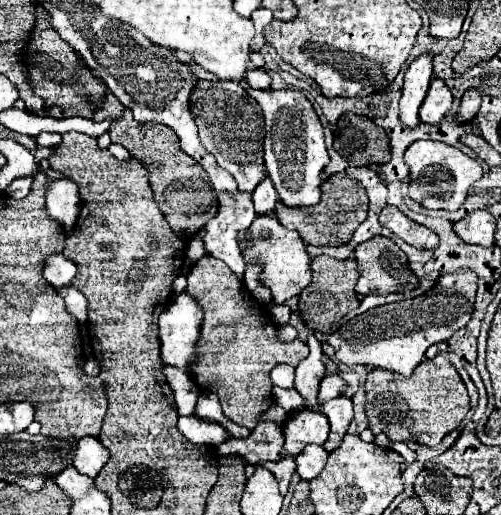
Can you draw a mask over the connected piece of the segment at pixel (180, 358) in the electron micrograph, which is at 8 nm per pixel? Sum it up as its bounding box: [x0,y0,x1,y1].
[160,292,202,372]

